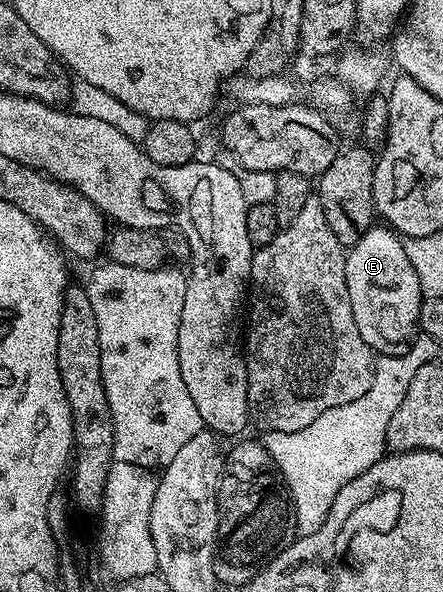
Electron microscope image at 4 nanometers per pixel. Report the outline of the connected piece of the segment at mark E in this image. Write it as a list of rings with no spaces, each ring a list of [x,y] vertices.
[[[380,225],[370,226],[355,245],[348,247],[345,256],[347,292],[351,296],[351,312],[355,316],[359,336],[363,336],[363,340],[367,340],[367,344],[378,355],[403,354],[418,333],[423,295],[415,267],[411,265],[411,260],[407,260],[404,241],[392,229]]]

